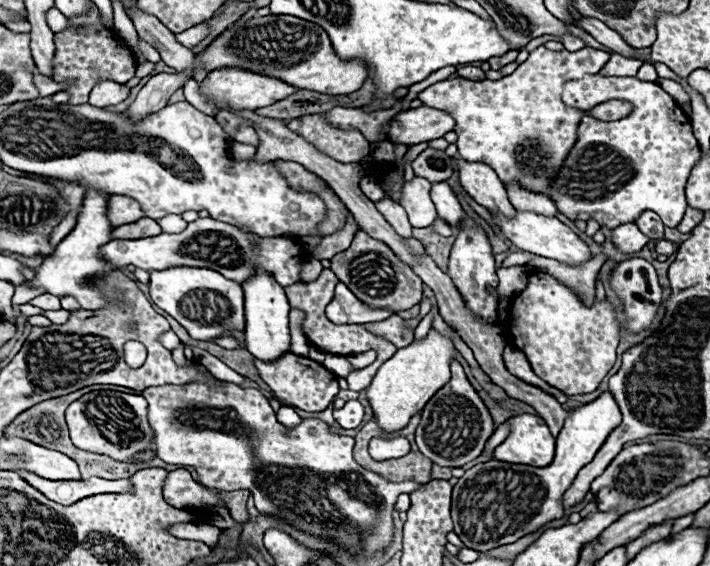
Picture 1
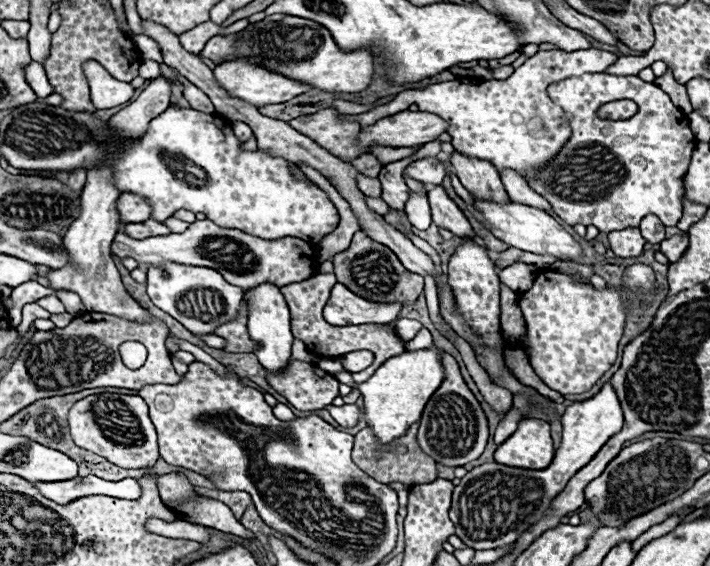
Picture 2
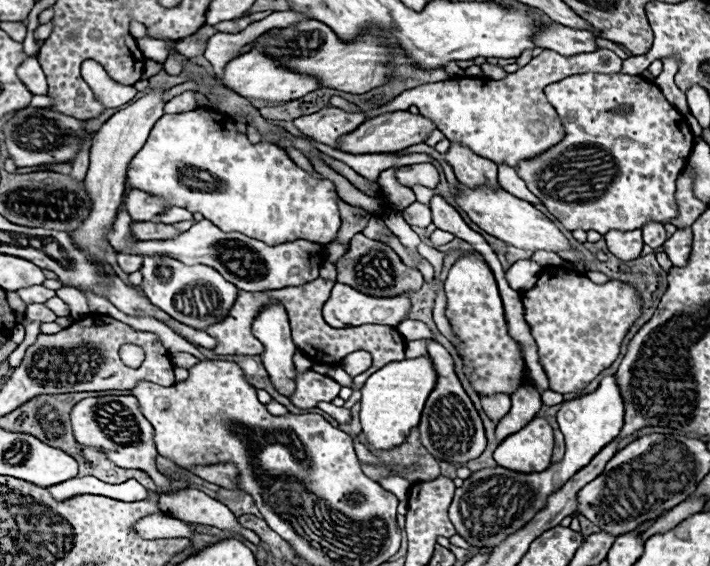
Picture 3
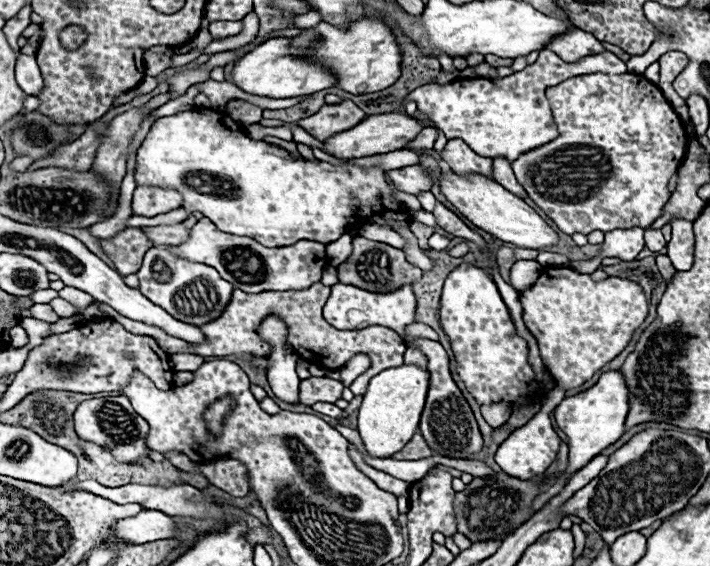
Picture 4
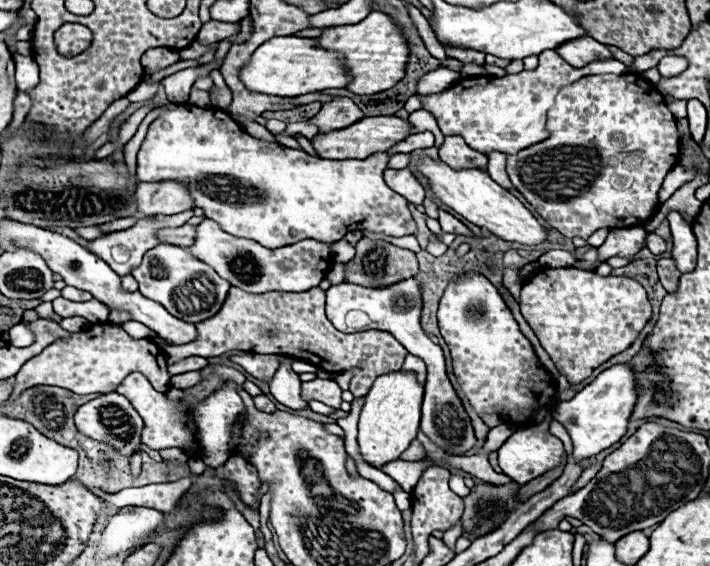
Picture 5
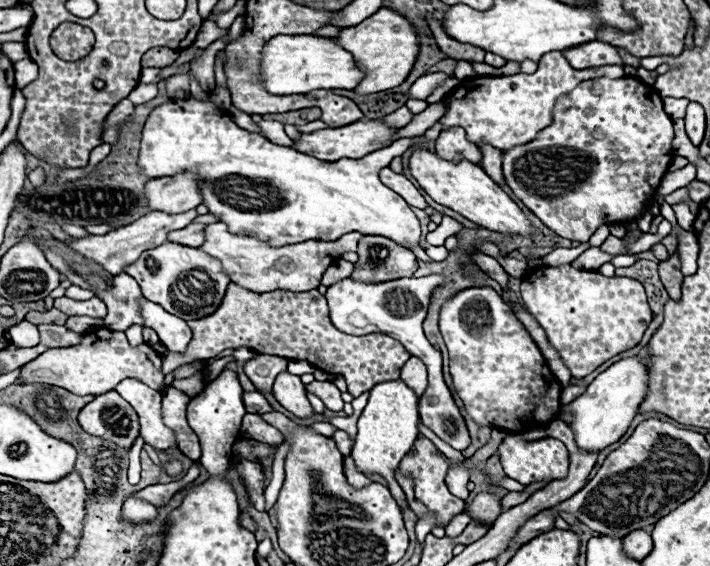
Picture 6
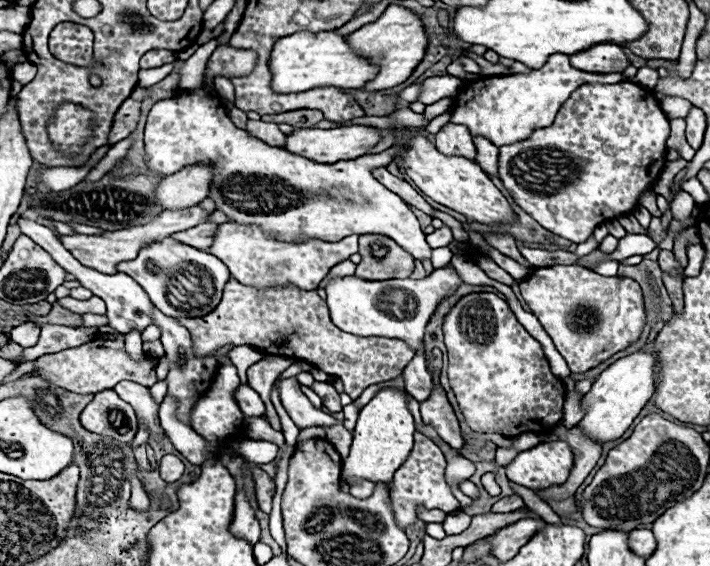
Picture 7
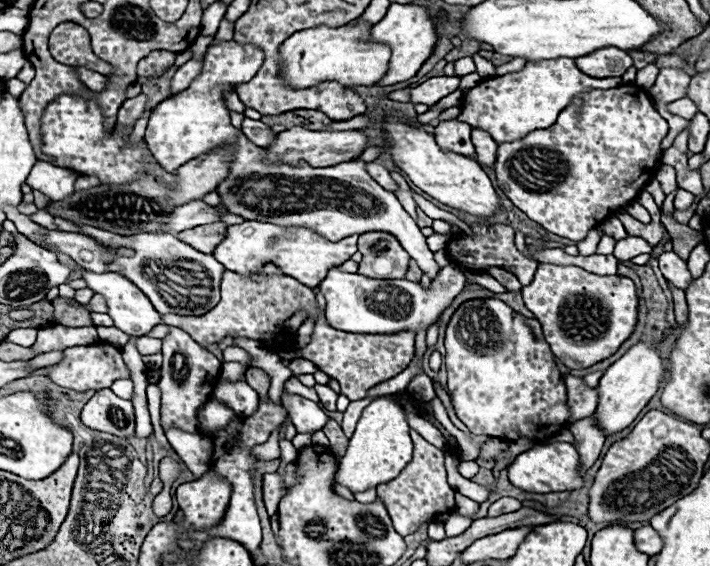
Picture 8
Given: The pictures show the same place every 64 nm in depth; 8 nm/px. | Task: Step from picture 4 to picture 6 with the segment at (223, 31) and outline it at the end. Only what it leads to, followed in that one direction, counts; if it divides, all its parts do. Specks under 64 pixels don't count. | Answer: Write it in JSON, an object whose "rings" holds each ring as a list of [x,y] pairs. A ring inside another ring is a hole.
{"rings":[[[206,20],[206,22],[202,24],[202,30],[198,32],[198,38],[196,38],[194,44],[196,44],[198,48],[206,48],[208,44],[212,44],[214,40],[218,40],[218,38],[224,36],[226,32],[228,32],[228,30],[220,30],[220,28],[216,26],[216,22],[208,22],[208,20]]]}

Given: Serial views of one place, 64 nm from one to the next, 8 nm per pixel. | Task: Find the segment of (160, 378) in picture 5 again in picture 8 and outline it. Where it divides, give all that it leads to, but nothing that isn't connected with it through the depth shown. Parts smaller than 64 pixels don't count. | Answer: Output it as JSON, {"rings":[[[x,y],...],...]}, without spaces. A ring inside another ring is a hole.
{"rings":[[[96,344],[96,346],[74,346],[64,350],[64,358],[50,366],[48,376],[64,388],[86,392],[86,390],[102,390],[110,388],[114,380],[118,378],[128,378],[128,368],[122,360],[122,354],[116,346],[112,344]]]}

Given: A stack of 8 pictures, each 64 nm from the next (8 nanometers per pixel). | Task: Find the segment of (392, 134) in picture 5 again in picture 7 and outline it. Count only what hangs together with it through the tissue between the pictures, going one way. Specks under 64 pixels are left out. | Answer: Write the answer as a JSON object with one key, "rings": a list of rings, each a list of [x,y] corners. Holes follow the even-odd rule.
{"rings":[[[344,126],[344,128],[332,128],[332,130],[300,128],[286,136],[286,142],[282,144],[282,148],[318,164],[334,164],[340,160],[354,160],[354,158],[364,156],[374,144],[382,140],[378,132],[380,132],[378,128],[370,128],[370,126]]]}

